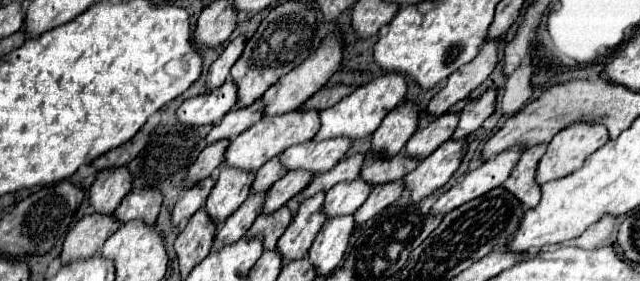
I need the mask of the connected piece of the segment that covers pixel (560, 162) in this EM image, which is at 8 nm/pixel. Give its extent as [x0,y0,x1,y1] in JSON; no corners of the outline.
[535,123,609,185]

